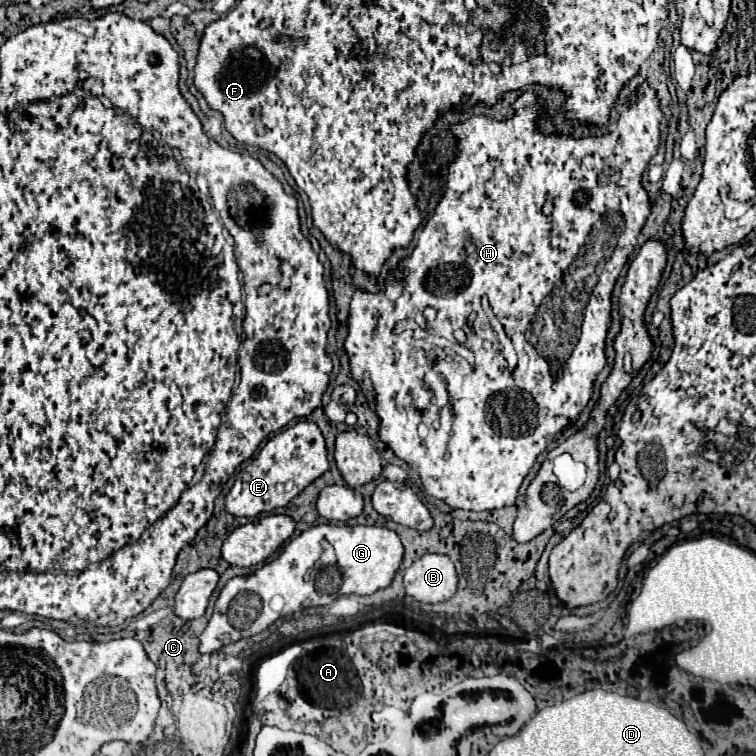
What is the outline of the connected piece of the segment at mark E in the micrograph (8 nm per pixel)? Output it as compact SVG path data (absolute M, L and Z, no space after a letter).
M299 421L271 437L259 455L245 465L225 497L225 509L235 517L255 517L259 513L269 513L277 507L285 507L327 469L327 449L319 427L309 421Z

